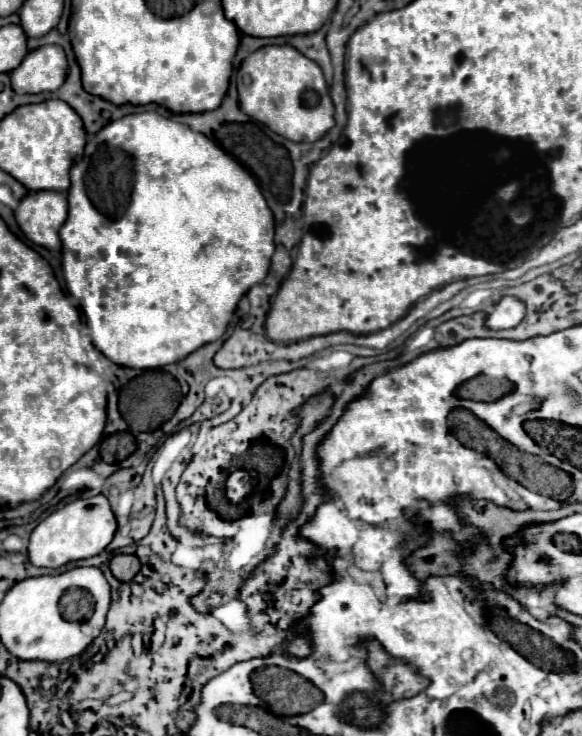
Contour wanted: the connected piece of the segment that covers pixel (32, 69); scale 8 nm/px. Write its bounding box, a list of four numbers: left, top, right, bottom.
[10,45,66,93]

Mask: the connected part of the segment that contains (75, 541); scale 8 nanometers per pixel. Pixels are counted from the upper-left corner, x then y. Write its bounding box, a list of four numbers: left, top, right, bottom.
[28,495,116,569]

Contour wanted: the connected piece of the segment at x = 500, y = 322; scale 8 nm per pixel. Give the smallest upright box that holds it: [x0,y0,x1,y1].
[484,297,524,331]

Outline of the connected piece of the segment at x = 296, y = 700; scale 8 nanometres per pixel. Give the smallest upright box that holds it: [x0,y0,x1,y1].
[252,665,324,717]

